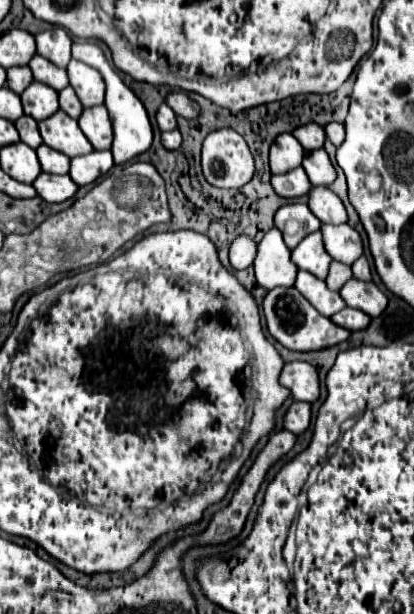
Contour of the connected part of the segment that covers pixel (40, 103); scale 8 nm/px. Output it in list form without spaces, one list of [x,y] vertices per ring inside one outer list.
[[[33,82],[23,94],[21,94],[23,110],[27,116],[35,118],[37,122],[53,116],[59,110],[57,92],[41,82]]]

